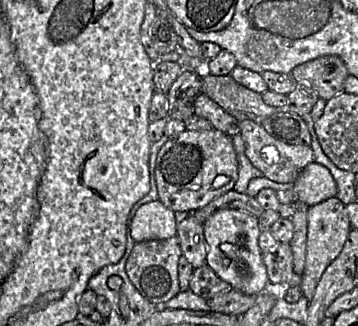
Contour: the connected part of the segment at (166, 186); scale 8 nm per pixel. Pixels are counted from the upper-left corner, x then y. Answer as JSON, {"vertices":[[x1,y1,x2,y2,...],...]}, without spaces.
{"vertices":[[215,128,185,130,169,137,158,152,155,181,159,200,168,209,193,212,232,190,238,179,238,160,232,137]]}

